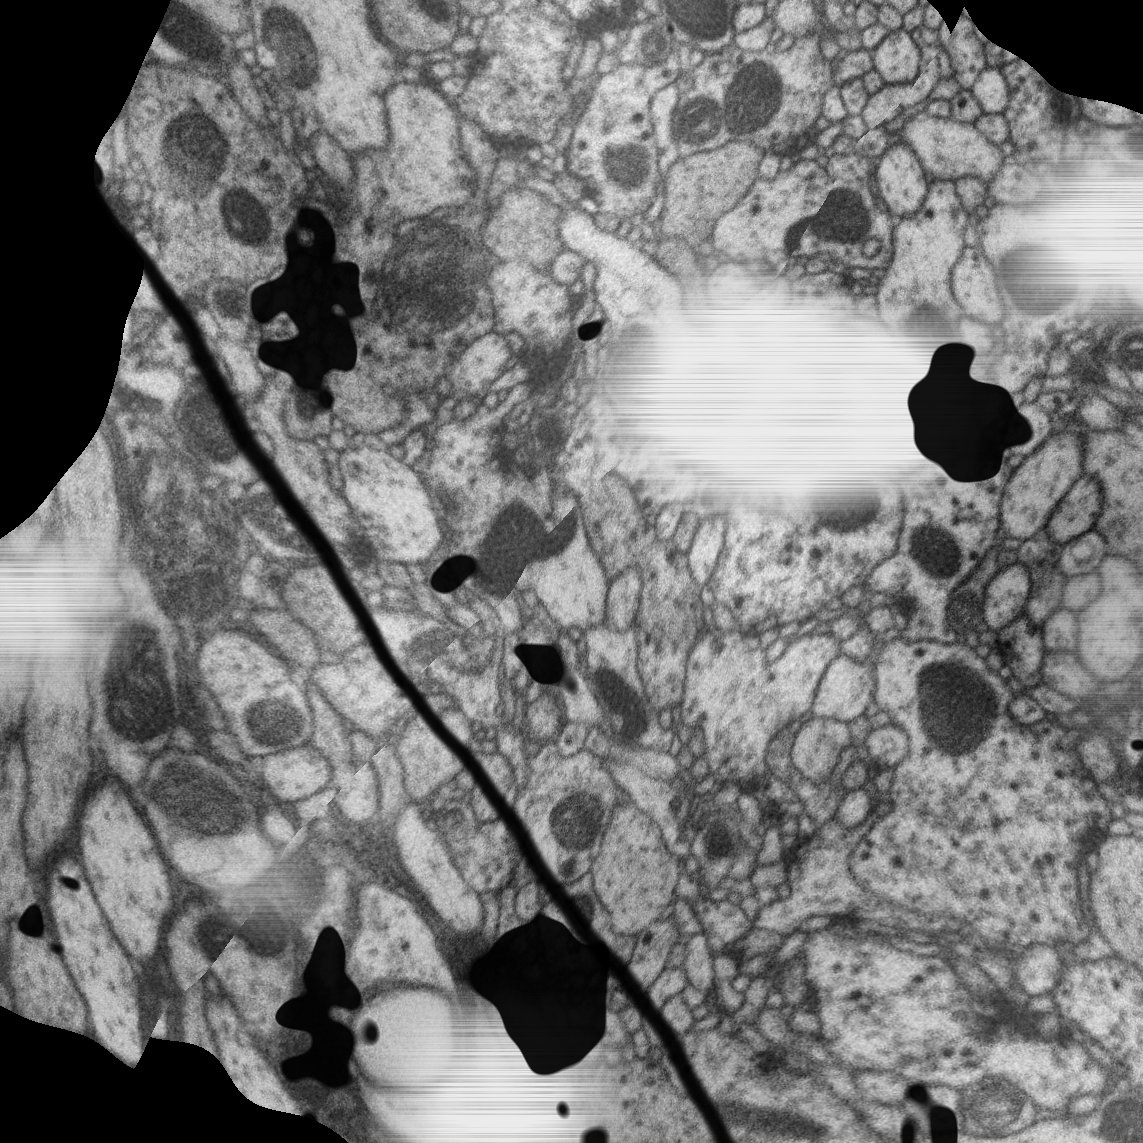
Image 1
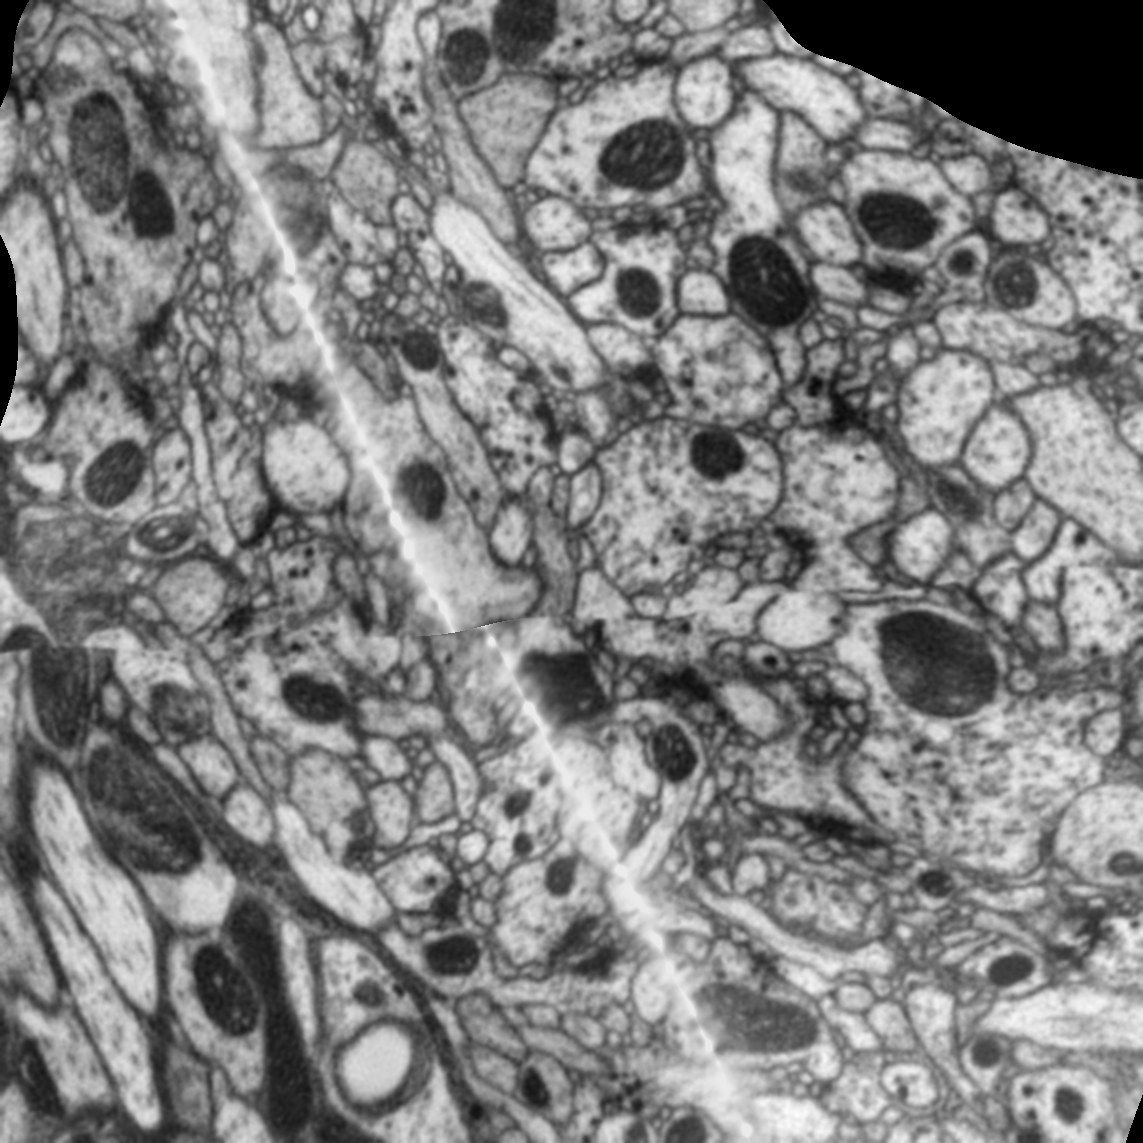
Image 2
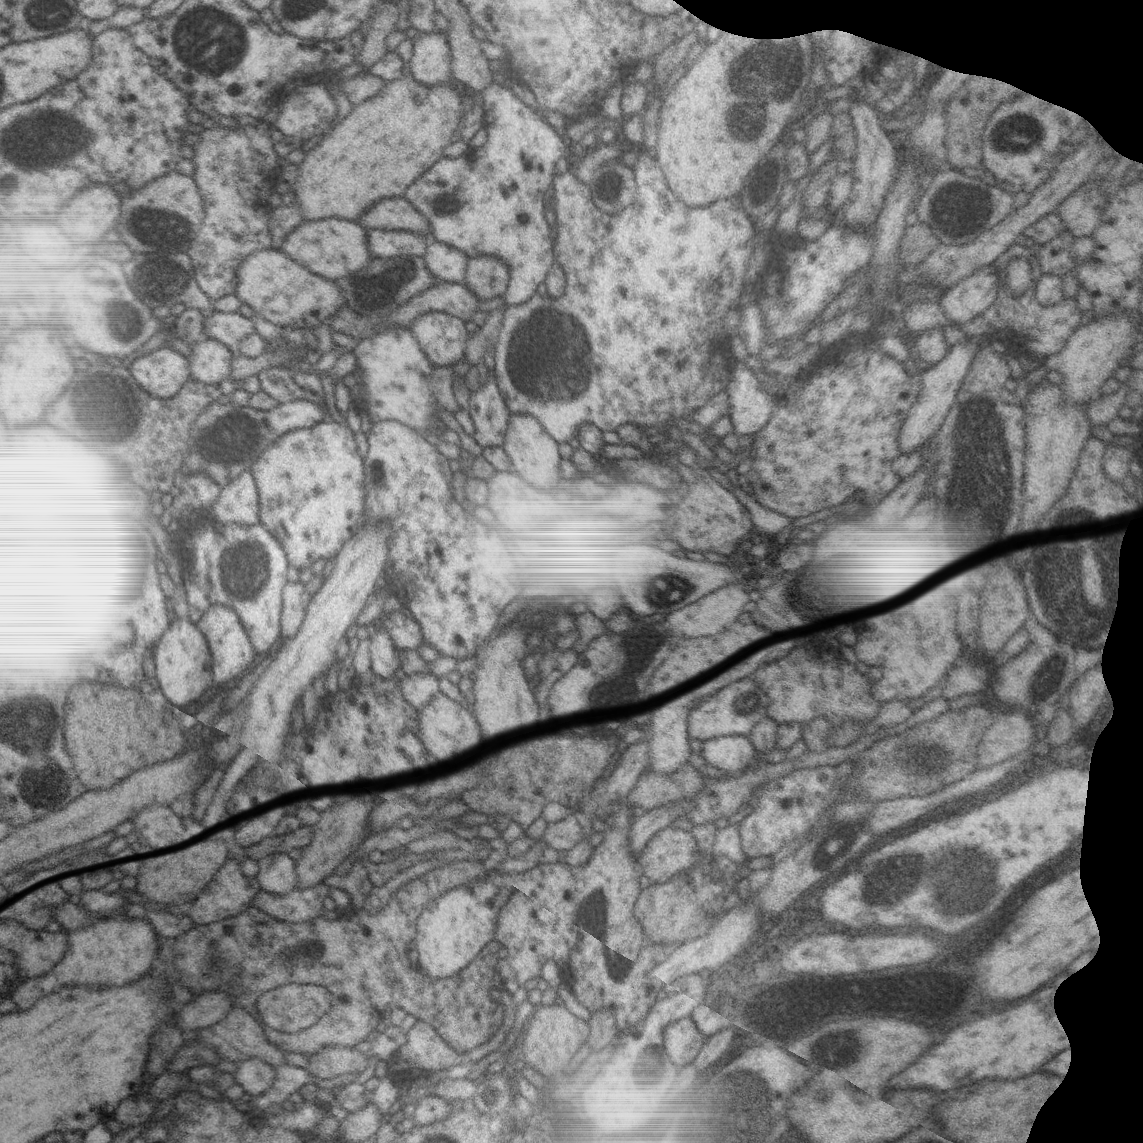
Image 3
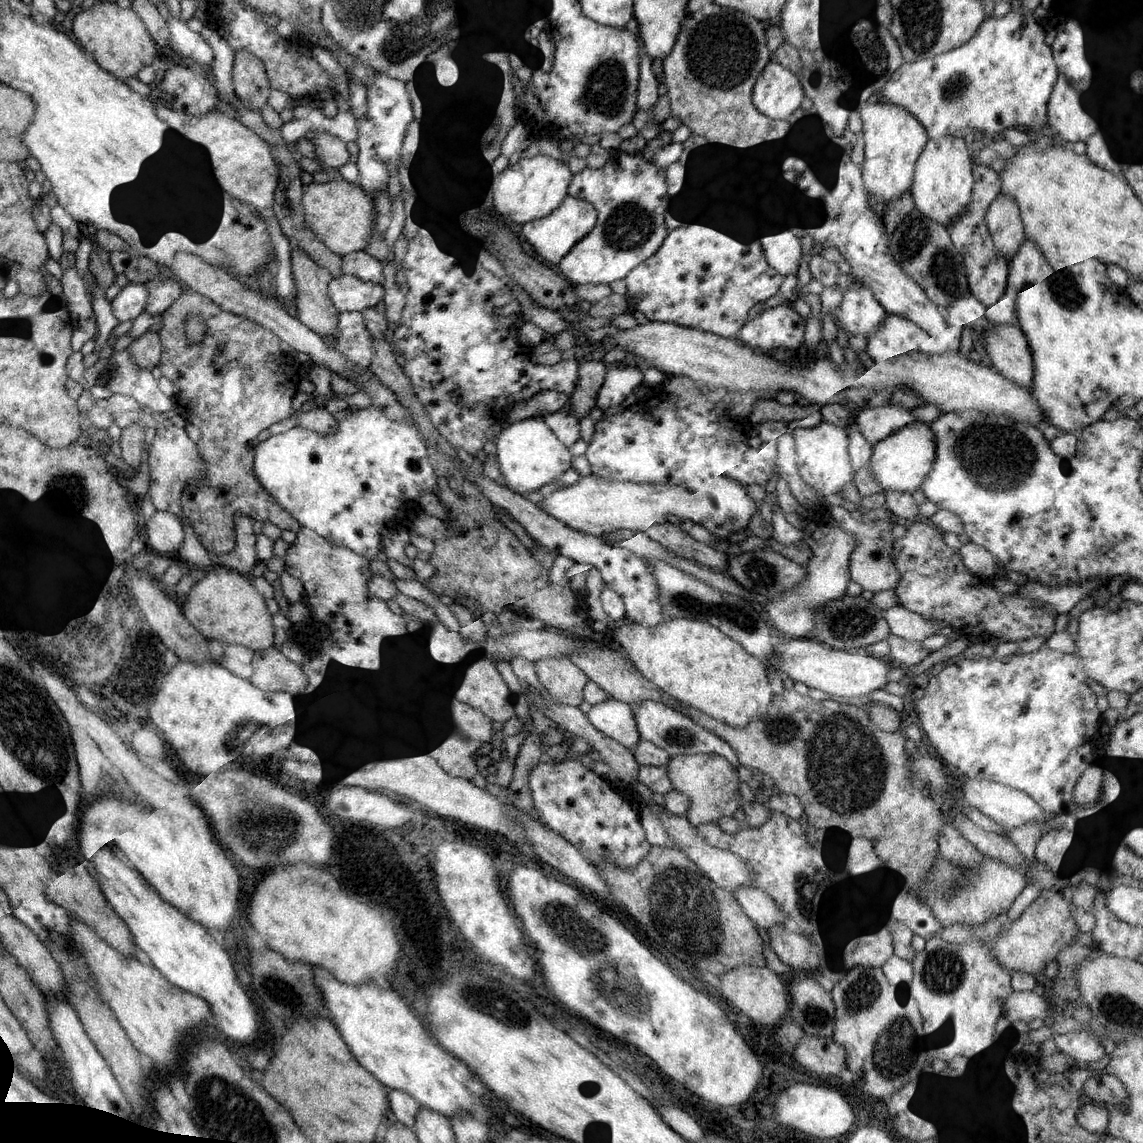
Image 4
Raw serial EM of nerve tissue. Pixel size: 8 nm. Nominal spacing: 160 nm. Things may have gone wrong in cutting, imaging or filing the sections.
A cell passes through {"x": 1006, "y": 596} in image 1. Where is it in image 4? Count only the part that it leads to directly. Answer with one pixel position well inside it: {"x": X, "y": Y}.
{"x": 899, "y": 346}

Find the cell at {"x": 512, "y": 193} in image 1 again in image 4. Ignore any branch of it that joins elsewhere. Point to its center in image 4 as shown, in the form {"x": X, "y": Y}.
{"x": 341, "y": 215}

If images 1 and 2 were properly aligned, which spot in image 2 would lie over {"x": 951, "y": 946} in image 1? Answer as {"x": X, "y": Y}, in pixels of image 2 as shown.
{"x": 892, "y": 864}

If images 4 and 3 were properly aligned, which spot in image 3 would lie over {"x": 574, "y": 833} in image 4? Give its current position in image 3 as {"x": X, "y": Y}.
{"x": 822, "y": 823}

